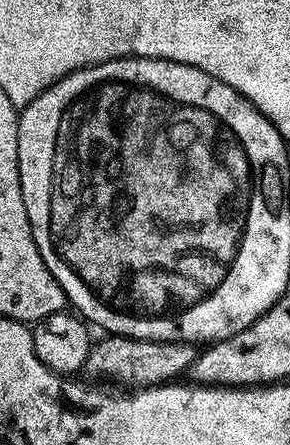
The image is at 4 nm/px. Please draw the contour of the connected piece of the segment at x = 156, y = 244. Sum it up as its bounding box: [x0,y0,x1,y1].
[19,57,261,313]

